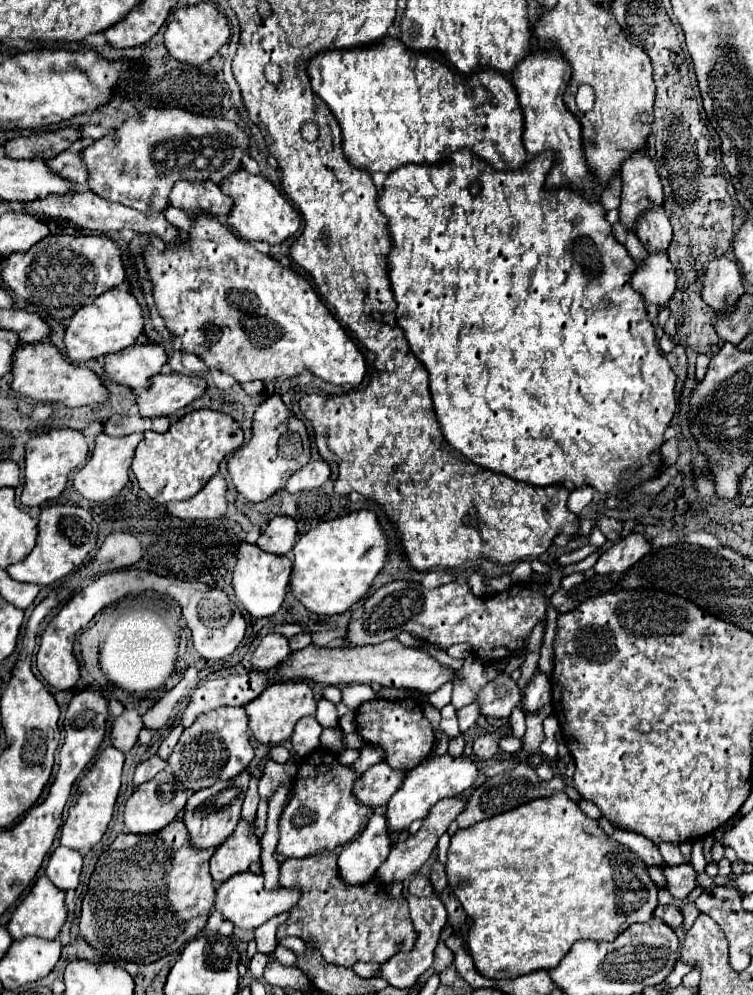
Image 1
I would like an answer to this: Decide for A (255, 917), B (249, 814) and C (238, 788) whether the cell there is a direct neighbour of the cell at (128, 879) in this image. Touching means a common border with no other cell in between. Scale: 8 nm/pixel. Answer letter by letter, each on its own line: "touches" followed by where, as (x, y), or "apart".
A: touches (214, 897)
B: apart
C: touches (187, 837)

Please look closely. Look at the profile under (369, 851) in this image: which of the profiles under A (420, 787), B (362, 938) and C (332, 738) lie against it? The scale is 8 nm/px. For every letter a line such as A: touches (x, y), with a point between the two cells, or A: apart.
A: touches (386, 825)
B: touches (342, 878)
C: apart

